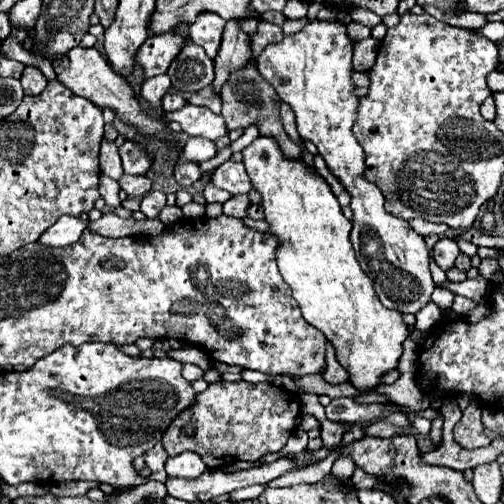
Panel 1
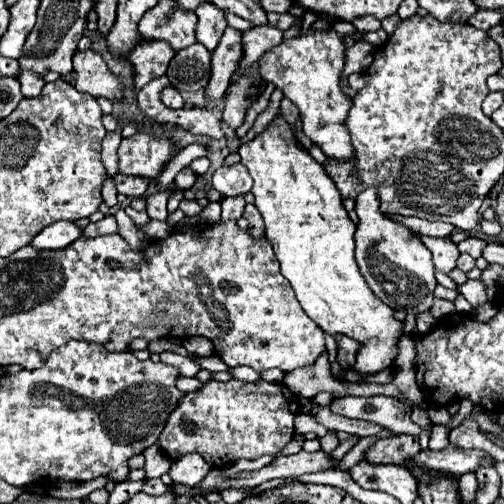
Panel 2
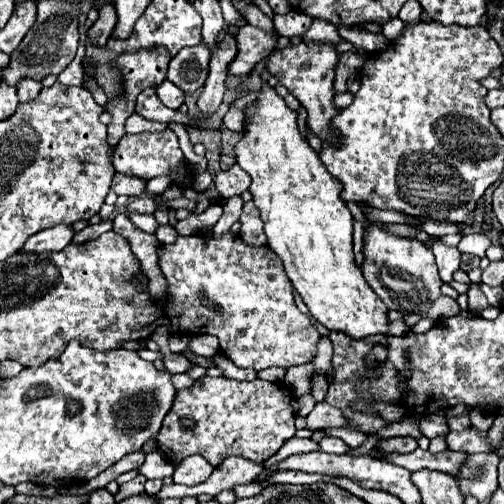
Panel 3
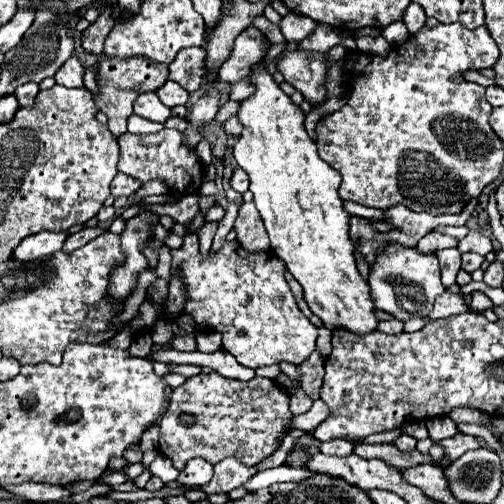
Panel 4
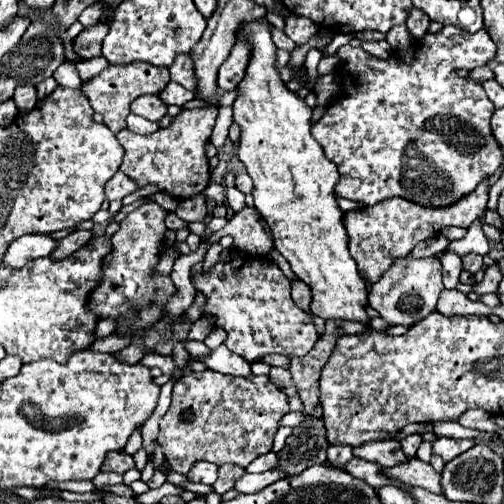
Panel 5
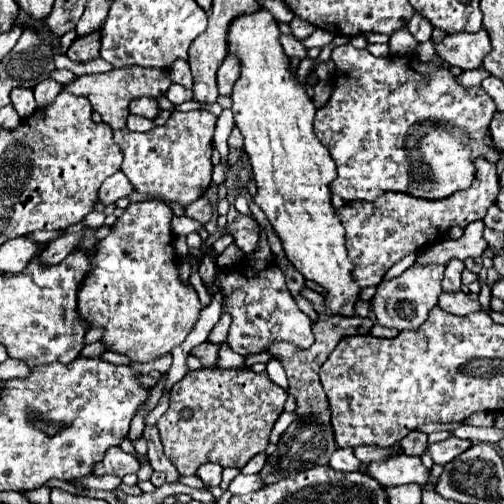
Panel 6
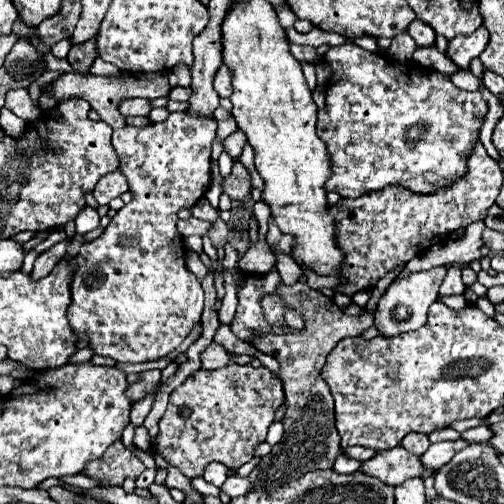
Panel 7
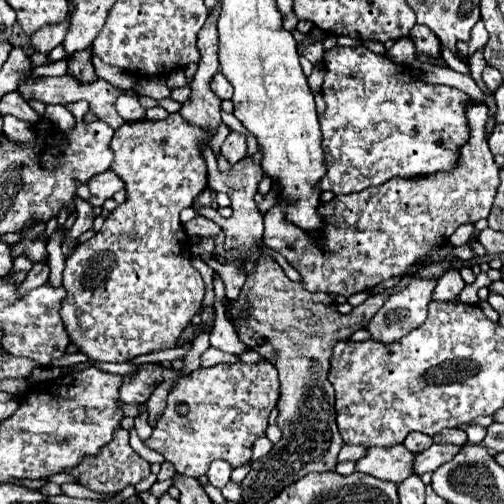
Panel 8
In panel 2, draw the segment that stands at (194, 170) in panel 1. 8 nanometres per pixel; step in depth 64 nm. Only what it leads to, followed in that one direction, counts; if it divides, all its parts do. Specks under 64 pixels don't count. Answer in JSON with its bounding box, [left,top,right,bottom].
[176,168,196,190]

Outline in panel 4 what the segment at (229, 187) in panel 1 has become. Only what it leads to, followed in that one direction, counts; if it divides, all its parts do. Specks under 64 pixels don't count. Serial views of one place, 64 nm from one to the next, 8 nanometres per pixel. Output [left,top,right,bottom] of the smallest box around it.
[232,168,248,194]

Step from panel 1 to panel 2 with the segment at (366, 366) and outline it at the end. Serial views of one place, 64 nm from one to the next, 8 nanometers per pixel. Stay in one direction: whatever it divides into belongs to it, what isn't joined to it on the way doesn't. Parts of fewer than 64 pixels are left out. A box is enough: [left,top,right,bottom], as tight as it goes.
[238,112,402,374]

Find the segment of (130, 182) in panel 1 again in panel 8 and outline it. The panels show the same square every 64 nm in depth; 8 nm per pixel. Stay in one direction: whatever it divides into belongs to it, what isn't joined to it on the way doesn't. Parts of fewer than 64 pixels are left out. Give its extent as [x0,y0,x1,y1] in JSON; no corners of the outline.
[88,172,124,206]

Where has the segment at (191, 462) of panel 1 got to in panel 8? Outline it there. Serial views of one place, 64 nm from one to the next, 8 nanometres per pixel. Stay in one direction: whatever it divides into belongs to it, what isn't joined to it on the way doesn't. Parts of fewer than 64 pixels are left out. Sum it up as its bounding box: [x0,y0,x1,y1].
[206,460,232,488]

